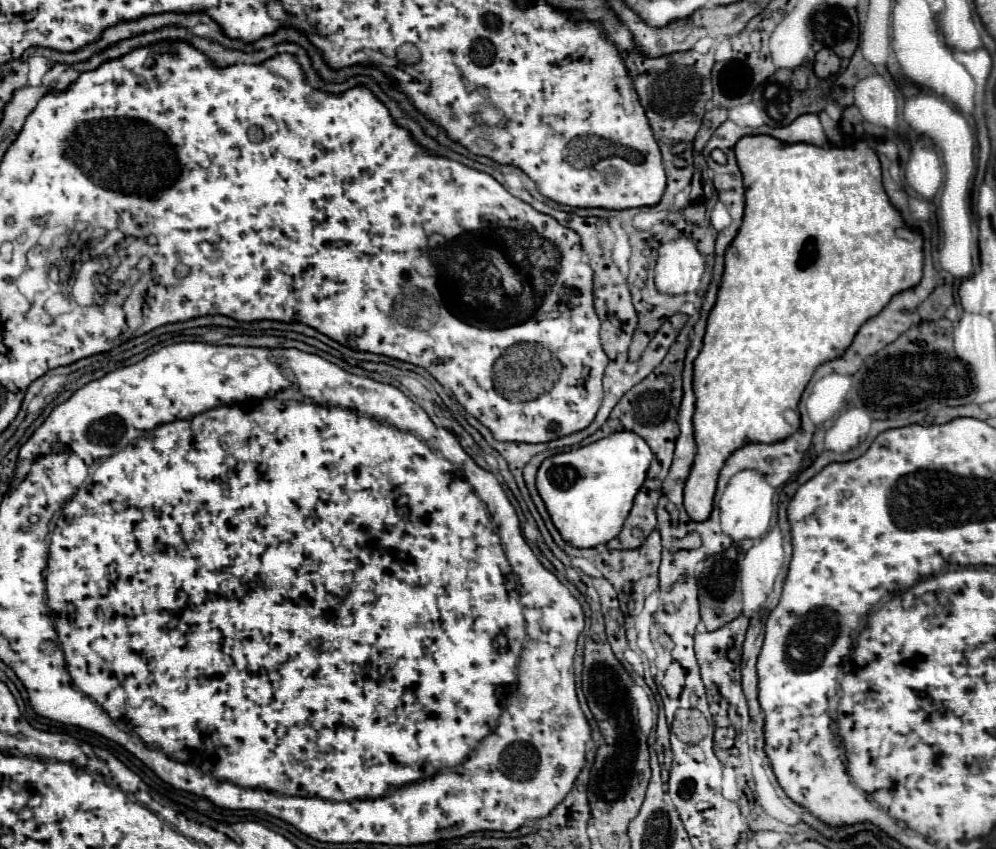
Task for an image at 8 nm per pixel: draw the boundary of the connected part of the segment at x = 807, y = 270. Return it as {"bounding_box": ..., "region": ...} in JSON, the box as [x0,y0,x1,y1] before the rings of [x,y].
{"bounding_box":[683,135,923,521],"region":[[[747,135],[741,137],[735,145],[737,163],[743,173],[745,183],[745,217],[739,233],[735,235],[733,243],[729,245],[729,251],[725,253],[725,273],[723,281],[717,293],[717,303],[709,313],[707,319],[707,331],[703,339],[703,349],[695,359],[695,375],[693,375],[693,391],[697,397],[695,403],[695,443],[697,443],[697,455],[691,467],[691,473],[687,477],[684,486],[683,505],[693,521],[705,521],[713,507],[713,495],[719,471],[727,457],[745,443],[773,443],[773,439],[785,439],[785,435],[791,435],[795,429],[785,421],[785,411],[793,409],[797,411],[797,403],[813,377],[815,369],[831,361],[835,357],[841,357],[845,349],[851,345],[855,333],[859,327],[875,317],[895,293],[909,289],[921,281],[921,267],[923,267],[923,239],[907,241],[897,237],[895,229],[903,225],[903,217],[899,209],[893,207],[889,201],[883,185],[881,185],[881,165],[875,155],[875,151],[867,145],[867,141],[857,141],[847,147],[817,147],[809,143],[785,143],[771,135]]]}

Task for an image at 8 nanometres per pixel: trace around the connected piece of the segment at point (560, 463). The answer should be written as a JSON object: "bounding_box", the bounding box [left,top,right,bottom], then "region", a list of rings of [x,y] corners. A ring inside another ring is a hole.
{"bounding_box":[537,431,651,549],"region":[[[619,431],[597,443],[545,459],[537,471],[537,489],[561,537],[579,549],[597,547],[617,537],[651,459],[649,445],[631,431]]]}

